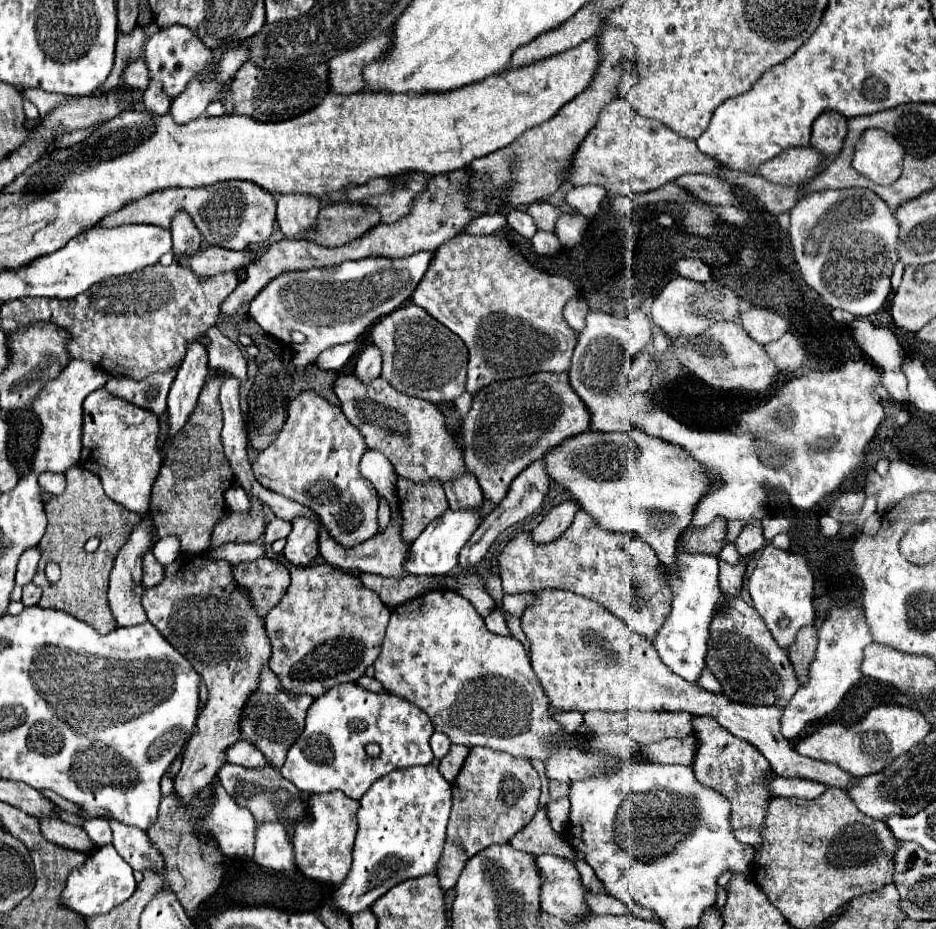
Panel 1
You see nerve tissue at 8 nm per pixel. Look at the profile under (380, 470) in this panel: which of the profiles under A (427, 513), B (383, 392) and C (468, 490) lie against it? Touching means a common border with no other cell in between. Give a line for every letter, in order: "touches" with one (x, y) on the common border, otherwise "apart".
A: touches (396, 492)
B: touches (387, 459)
C: apart

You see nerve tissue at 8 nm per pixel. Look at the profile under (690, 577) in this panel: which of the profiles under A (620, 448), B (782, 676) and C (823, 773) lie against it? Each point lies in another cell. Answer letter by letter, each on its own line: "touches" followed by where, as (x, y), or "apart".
A: touches (676, 563)
B: touches (709, 630)
C: touches (670, 667)

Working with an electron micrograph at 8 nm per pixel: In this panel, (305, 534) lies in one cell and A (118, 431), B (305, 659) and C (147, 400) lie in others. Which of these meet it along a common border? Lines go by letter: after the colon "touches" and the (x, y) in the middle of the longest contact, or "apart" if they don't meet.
A: apart
B: touches (298, 565)
C: apart

